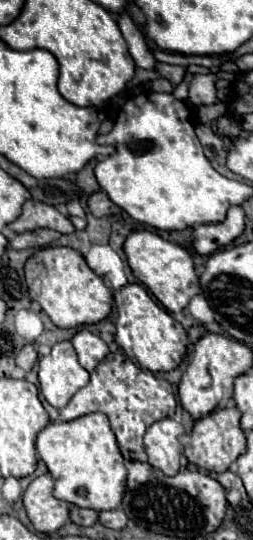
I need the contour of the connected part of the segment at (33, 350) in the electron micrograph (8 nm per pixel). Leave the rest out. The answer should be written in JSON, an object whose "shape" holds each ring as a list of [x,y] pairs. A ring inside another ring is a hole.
{"shape":[[[25,344],[17,356],[17,366],[29,372],[37,362],[37,344]]]}

